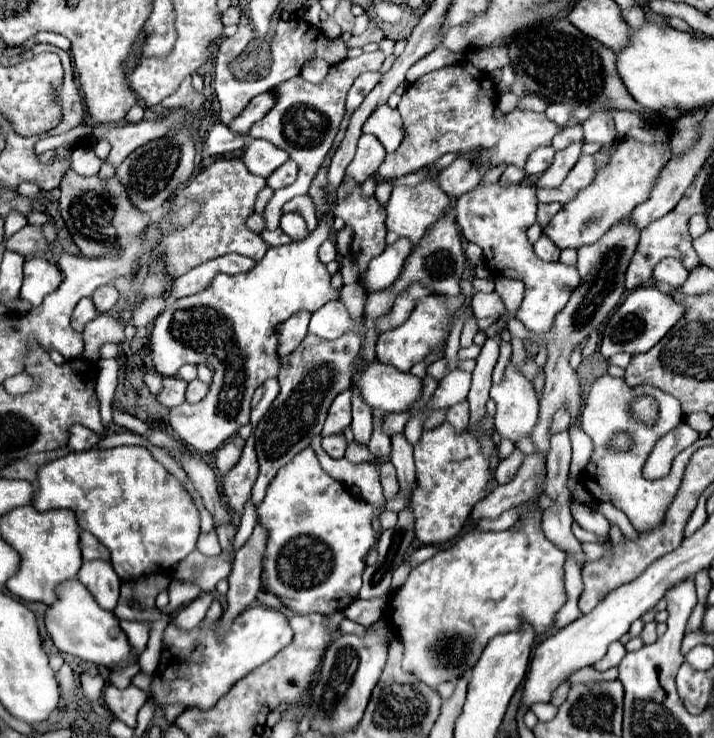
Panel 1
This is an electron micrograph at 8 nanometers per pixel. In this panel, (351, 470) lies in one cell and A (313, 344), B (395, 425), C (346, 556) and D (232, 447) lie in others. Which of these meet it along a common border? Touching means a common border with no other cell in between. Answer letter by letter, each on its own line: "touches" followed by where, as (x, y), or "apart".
A: touches (313, 437)
B: apart
C: touches (324, 470)
D: apart

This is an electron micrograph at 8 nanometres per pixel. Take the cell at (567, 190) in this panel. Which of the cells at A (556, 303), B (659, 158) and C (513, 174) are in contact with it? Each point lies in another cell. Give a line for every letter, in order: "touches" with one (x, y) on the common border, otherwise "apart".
A: touches (536, 196)
B: touches (581, 189)
C: apart

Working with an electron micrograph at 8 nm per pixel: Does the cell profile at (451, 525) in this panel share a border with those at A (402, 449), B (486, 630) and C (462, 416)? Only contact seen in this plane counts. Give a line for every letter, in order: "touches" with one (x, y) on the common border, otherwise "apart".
A: touches (414, 464)
B: touches (454, 539)
C: touches (454, 428)

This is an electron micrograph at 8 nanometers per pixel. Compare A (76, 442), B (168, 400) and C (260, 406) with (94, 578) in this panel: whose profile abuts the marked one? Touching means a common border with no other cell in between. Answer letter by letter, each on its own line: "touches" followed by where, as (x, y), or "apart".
A: apart
B: apart
C: apart

